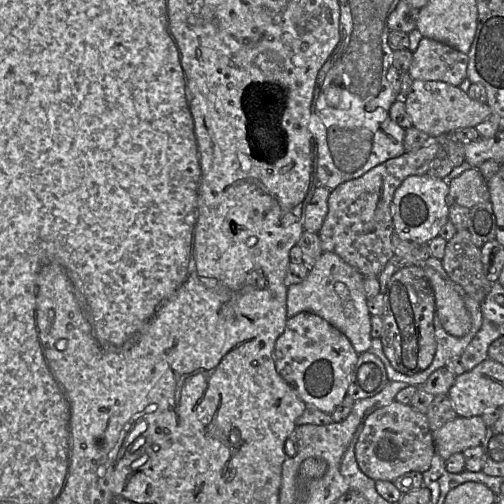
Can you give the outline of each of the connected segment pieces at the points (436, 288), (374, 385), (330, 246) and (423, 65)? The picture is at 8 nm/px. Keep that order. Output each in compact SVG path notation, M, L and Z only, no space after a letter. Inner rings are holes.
M423 265L423 270L433 289L436 315L444 330L455 337L466 335L471 327L471 316L462 297L435 269Z
M366 351L358 356L347 394L354 401L369 398L378 394L388 382L383 362L372 352Z
M432 140L415 151L389 159L359 178L346 181L330 192L328 212L318 233L324 252L333 252L363 276L376 276L394 256L392 200L401 183L409 176L427 174L441 145Z
M423 37L413 53L408 72L413 80L441 81L459 86L467 78L467 68L467 54Z

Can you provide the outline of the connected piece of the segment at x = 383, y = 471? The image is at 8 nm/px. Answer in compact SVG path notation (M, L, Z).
M396 400L372 412L364 422L355 447L360 470L374 481L393 482L408 472L424 473L436 453L426 414Z

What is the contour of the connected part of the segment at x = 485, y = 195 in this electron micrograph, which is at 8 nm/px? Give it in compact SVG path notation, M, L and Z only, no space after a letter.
M470 168L449 182L446 203L470 209L476 204L490 200L488 186L477 168Z

